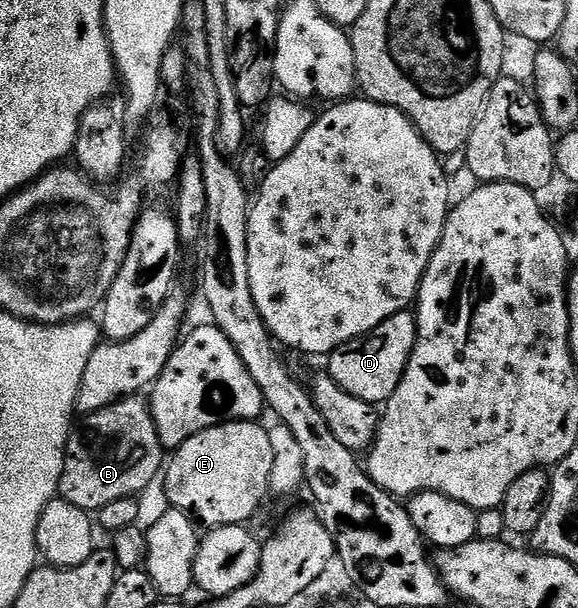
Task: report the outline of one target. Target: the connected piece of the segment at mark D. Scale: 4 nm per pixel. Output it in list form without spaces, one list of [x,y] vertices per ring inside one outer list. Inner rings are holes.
[[[410,310],[388,316],[372,334],[352,340],[329,355],[330,379],[344,392],[371,404],[384,404],[396,392],[418,339],[418,319]]]

